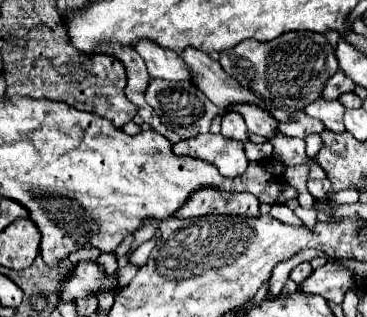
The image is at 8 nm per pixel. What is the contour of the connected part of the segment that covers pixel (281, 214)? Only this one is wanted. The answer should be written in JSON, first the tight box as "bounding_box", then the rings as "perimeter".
{"bounding_box":[269,203,301,225],"perimeter":[[[273,203],[273,205],[271,205],[269,215],[271,215],[271,217],[275,217],[275,219],[279,219],[279,221],[283,221],[283,223],[301,225],[301,219],[299,219],[299,217],[295,217],[295,213],[293,213],[287,205],[283,205],[283,203]]]}

